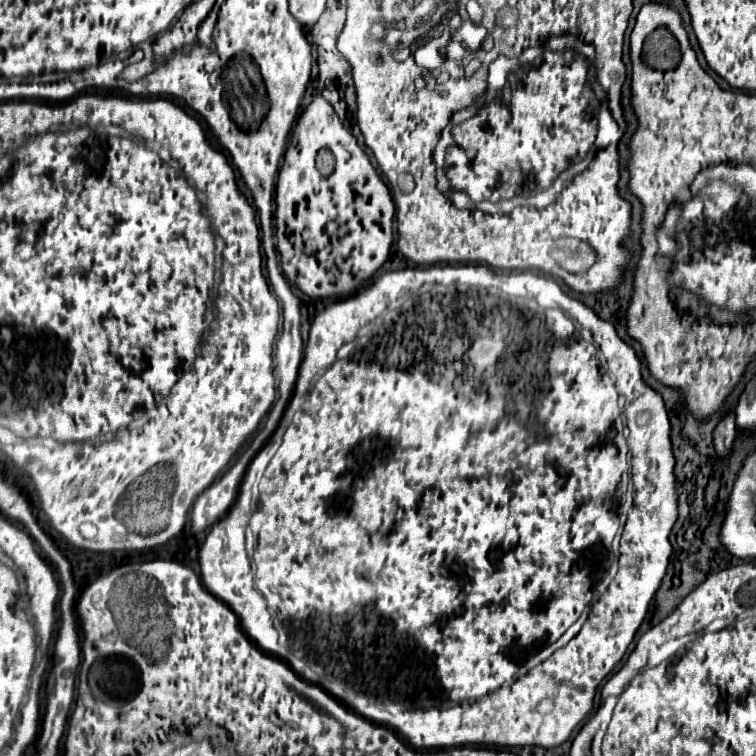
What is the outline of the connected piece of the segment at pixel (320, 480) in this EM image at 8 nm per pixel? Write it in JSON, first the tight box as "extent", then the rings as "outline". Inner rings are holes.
{"extent":[199,257,677,750],"outline":[[[405,257],[405,258],[406,258],[406,268],[401,268],[401,269],[399,269],[399,270],[393,270],[393,271],[387,271],[387,272],[382,272],[382,273],[379,273],[379,274],[378,274],[378,275],[377,275],[377,276],[376,276],[376,277],[375,277],[375,278],[374,278],[374,279],[373,279],[373,281],[371,281],[371,282],[370,282],[370,283],[369,283],[369,284],[368,284],[368,285],[367,285],[367,286],[366,286],[366,287],[365,287],[365,289],[364,289],[364,288],[363,288],[363,289],[361,289],[361,290],[360,290],[360,291],[359,291],[359,292],[357,292],[357,294],[356,294],[356,295],[355,295],[355,294],[354,294],[354,295],[352,295],[352,296],[350,296],[350,297],[343,297],[343,299],[337,299],[337,301],[333,301],[333,302],[331,302],[331,303],[329,303],[329,305],[327,305],[327,307],[325,307],[325,309],[323,309],[323,311],[321,311],[321,312],[319,312],[319,313],[317,313],[317,314],[316,314],[316,315],[314,315],[314,317],[313,317],[313,319],[312,319],[312,320],[313,320],[313,321],[311,321],[311,324],[310,324],[310,329],[309,329],[309,337],[308,337],[308,339],[307,339],[307,345],[305,345],[305,355],[303,355],[303,363],[301,363],[301,369],[299,369],[299,376],[298,376],[298,377],[297,377],[297,381],[296,381],[296,385],[295,385],[295,389],[294,389],[294,392],[293,392],[293,395],[292,395],[292,397],[291,397],[291,399],[290,399],[290,401],[289,401],[289,403],[288,403],[288,406],[287,406],[287,408],[286,408],[286,410],[285,410],[285,412],[284,412],[284,414],[283,414],[283,417],[282,417],[282,419],[281,419],[281,421],[280,421],[280,424],[279,424],[279,426],[278,426],[278,427],[277,427],[277,429],[276,429],[276,430],[275,430],[275,432],[274,432],[274,433],[273,433],[273,435],[272,435],[272,436],[271,436],[271,437],[270,437],[270,439],[269,439],[269,440],[268,440],[268,441],[267,441],[267,443],[266,443],[266,444],[265,444],[265,445],[264,445],[264,446],[263,446],[263,448],[262,448],[262,449],[261,449],[261,451],[260,451],[260,452],[259,452],[259,453],[258,453],[258,454],[257,454],[257,455],[256,455],[256,456],[255,456],[255,458],[254,458],[254,459],[253,459],[253,461],[251,461],[251,463],[250,463],[250,464],[249,464],[249,467],[248,467],[248,468],[247,468],[247,471],[246,471],[246,473],[245,473],[245,475],[244,475],[244,477],[243,477],[243,481],[242,481],[242,483],[241,483],[241,487],[240,487],[240,489],[239,489],[239,493],[238,493],[238,496],[237,496],[237,501],[235,501],[235,505],[233,505],[233,509],[231,509],[231,511],[229,511],[229,513],[227,513],[227,515],[225,515],[225,517],[223,517],[223,519],[221,519],[221,521],[219,521],[219,523],[217,523],[217,525],[215,525],[215,527],[213,527],[213,529],[211,529],[211,531],[209,531],[209,535],[207,535],[207,539],[205,539],[205,543],[203,543],[203,547],[201,547],[201,551],[199,551],[199,565],[201,565],[201,579],[203,579],[203,583],[205,583],[205,585],[207,585],[207,589],[209,589],[209,591],[211,591],[211,593],[213,593],[213,595],[215,595],[215,597],[219,597],[219,599],[221,599],[221,601],[225,601],[225,603],[227,603],[227,605],[229,605],[229,607],[231,607],[231,609],[233,609],[233,611],[235,611],[235,613],[237,613],[237,617],[239,617],[239,621],[241,621],[241,627],[243,627],[243,629],[245,629],[245,633],[247,633],[247,635],[249,635],[249,637],[251,637],[251,639],[253,639],[253,641],[255,641],[255,643],[257,643],[257,645],[259,645],[259,647],[261,647],[261,649],[265,649],[265,651],[267,651],[267,653],[273,653],[273,655],[277,655],[277,657],[281,657],[281,659],[283,659],[283,661],[285,661],[285,659],[287,659],[287,663],[289,663],[289,665],[291,665],[291,667],[293,667],[293,669],[297,669],[297,667],[299,667],[299,673],[301,673],[301,671],[303,671],[303,673],[305,673],[305,675],[301,675],[301,677],[303,677],[303,679],[307,679],[307,681],[311,681],[311,683],[313,683],[313,677],[315,677],[315,675],[319,675],[319,679],[321,679],[321,681],[317,681],[317,683],[313,683],[313,685],[319,685],[319,687],[323,687],[323,689],[327,689],[327,693],[331,693],[331,695],[333,695],[333,697],[337,697],[337,699],[341,699],[341,701],[345,701],[345,705],[349,705],[349,707],[351,707],[351,709],[355,709],[355,711],[357,711],[357,713],[359,713],[359,715],[363,715],[363,717],[367,717],[367,719],[371,719],[371,721],[373,721],[373,723],[381,723],[381,725],[385,725],[385,727],[391,727],[391,729],[393,729],[393,731],[395,731],[395,733],[399,733],[399,735],[401,735],[401,737],[403,737],[403,739],[405,739],[405,741],[406,741],[406,742],[407,742],[407,744],[409,744],[409,743],[411,743],[411,747],[412,747],[412,748],[414,748],[414,749],[416,749],[416,750],[430,750],[430,749],[435,749],[435,748],[449,748],[449,747],[460,747],[460,746],[467,746],[467,745],[472,745],[472,746],[476,746],[476,745],[497,745],[497,747],[515,747],[515,745],[541,745],[541,747],[545,747],[545,749],[551,749],[551,747],[557,747],[557,745],[561,745],[561,743],[563,743],[563,741],[567,741],[567,739],[569,739],[569,735],[571,735],[571,731],[573,731],[573,729],[575,729],[575,727],[577,727],[577,725],[579,725],[579,723],[581,723],[581,721],[583,721],[583,719],[585,719],[585,717],[587,717],[587,715],[589,715],[589,713],[591,713],[591,709],[593,709],[593,699],[595,699],[595,691],[597,691],[597,685],[599,685],[599,683],[601,683],[601,681],[603,681],[603,677],[607,677],[607,675],[609,675],[609,673],[611,673],[611,671],[613,671],[613,669],[615,669],[615,665],[617,665],[617,663],[619,663],[619,661],[621,661],[621,657],[623,657],[623,655],[625,655],[625,651],[627,651],[627,647],[629,647],[629,643],[631,643],[631,641],[633,641],[633,637],[635,637],[635,633],[637,633],[637,629],[639,629],[639,625],[641,625],[641,621],[643,621],[643,619],[645,619],[645,613],[647,613],[647,607],[649,607],[649,603],[651,603],[651,599],[653,599],[653,595],[655,595],[655,591],[657,591],[657,589],[659,589],[659,585],[661,585],[661,579],[663,579],[663,577],[665,577],[665,569],[667,569],[667,565],[669,565],[669,555],[671,555],[671,545],[669,545],[669,533],[671,533],[671,527],[673,527],[673,525],[675,525],[675,521],[677,521],[677,495],[675,495],[675,477],[673,477],[673,465],[675,465],[675,459],[673,459],[673,453],[671,453],[671,441],[669,441],[669,431],[671,431],[671,425],[669,425],[669,419],[667,419],[667,411],[665,411],[665,403],[663,403],[663,397],[661,397],[661,395],[659,395],[659,393],[657,393],[657,391],[655,391],[655,389],[651,389],[651,387],[649,387],[649,385],[647,385],[647,383],[645,383],[645,381],[643,381],[643,373],[641,373],[641,359],[639,359],[639,355],[637,355],[637,353],[635,353],[635,349],[633,349],[633,347],[631,347],[631,345],[627,345],[627,343],[625,343],[625,341],[623,341],[623,339],[621,339],[621,337],[619,337],[619,335],[617,335],[617,331],[615,331],[615,327],[613,327],[613,325],[611,325],[611,323],[609,323],[609,321],[603,321],[603,319],[599,319],[599,316],[598,316],[598,315],[597,315],[597,314],[596,314],[596,313],[595,313],[595,311],[594,311],[594,310],[593,310],[593,309],[592,309],[592,308],[590,308],[590,307],[588,307],[588,306],[586,306],[586,305],[585,305],[585,304],[584,304],[584,303],[583,303],[583,302],[581,302],[581,301],[580,301],[580,300],[579,300],[579,299],[576,299],[576,298],[573,298],[573,297],[570,297],[570,296],[569,296],[569,295],[567,295],[567,294],[566,294],[566,293],[563,293],[563,291],[561,291],[561,289],[559,289],[559,285],[558,285],[558,284],[557,284],[557,283],[555,283],[555,281],[554,281],[554,280],[553,280],[553,279],[552,279],[552,278],[550,278],[550,277],[537,277],[537,275],[536,275],[536,269],[525,269],[525,271],[521,271],[521,269],[519,269],[519,271],[507,271],[507,269],[493,269],[493,267],[489,267],[489,265],[483,265],[483,263],[439,263],[439,265],[417,265],[417,263],[413,263],[413,261],[411,261],[411,259],[407,259],[407,257]],[[509,391],[511,391],[511,415],[509,415],[509,413],[507,413],[507,395],[509,395]],[[625,417],[627,417],[627,427],[629,427],[629,429],[631,429],[631,433],[629,433],[629,437],[627,437],[627,441],[625,441]],[[627,443],[629,443],[629,451],[631,451],[631,453],[633,453],[633,461],[631,461],[631,465],[633,465],[633,469],[632,469],[632,470],[631,470],[631,473],[632,473],[632,475],[631,475],[631,473],[630,473],[630,474],[629,474],[629,484],[628,484],[628,491],[627,491],[627,494],[626,494],[626,501],[625,501],[625,475],[627,475],[627,471],[629,471],[629,465],[627,465]],[[620,538],[621,538],[621,549],[619,549],[619,551],[621,551],[621,557],[619,557],[619,571],[617,571],[617,575],[615,575],[615,579],[613,579],[613,581],[611,581],[611,585],[609,585],[609,587],[607,587],[607,593],[605,593],[605,595],[601,595],[601,597],[599,597],[599,599],[597,599],[597,603],[593,603],[593,605],[591,605],[591,611],[589,611],[589,610],[590,610],[590,608],[589,608],[589,607],[587,607],[587,605],[589,605],[589,603],[591,603],[591,599],[593,599],[593,585],[595,585],[595,581],[599,581],[599,579],[601,579],[601,577],[603,577],[603,573],[605,573],[605,569],[609,569],[609,549],[611,549],[611,541],[620,541]],[[557,541],[559,541],[559,549],[565,549],[565,553],[561,553],[561,555],[565,555],[565,557],[563,557],[563,559],[561,559],[561,561],[557,561]],[[281,629],[285,629],[285,630],[284,630],[284,631],[287,631],[287,635],[289,635],[289,643],[291,643],[291,645],[293,645],[293,649],[301,649],[301,653],[305,653],[305,661],[309,661],[309,657],[313,657],[313,661],[317,661],[317,669],[315,669],[315,667],[313,667],[313,669],[311,669],[311,667],[309,667],[309,665],[307,665],[307,663],[305,663],[305,661],[303,661],[303,659],[299,659],[299,657],[297,657],[297,655],[287,655],[287,649],[285,649],[285,647],[281,647],[281,645],[279,645],[279,643],[277,643],[277,637],[278,637],[278,634],[277,634],[277,633],[278,633],[278,631],[279,631],[279,630],[281,630]],[[555,639],[559,639],[559,640],[557,640],[557,641],[556,641],[556,642],[554,642],[554,643],[552,643],[552,644],[546,644],[546,645],[545,645],[545,646],[544,646],[544,647],[543,647],[543,648],[542,648],[542,650],[541,650],[541,649],[540,649],[540,650],[539,650],[539,651],[538,651],[538,652],[537,652],[537,653],[536,653],[536,654],[534,654],[534,655],[533,655],[533,656],[531,656],[531,653],[535,653],[535,649],[537,649],[537,647],[539,647],[539,645],[541,645],[541,643],[551,643],[551,641],[555,641]]]}

